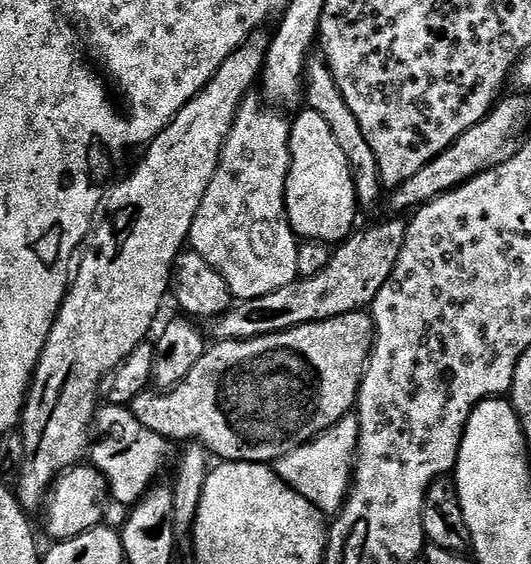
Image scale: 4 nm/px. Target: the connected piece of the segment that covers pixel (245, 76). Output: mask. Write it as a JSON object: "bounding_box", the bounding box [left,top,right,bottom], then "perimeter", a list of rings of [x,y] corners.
{"bounding_box":[16,30,270,510],"perimeter":[[[262,30],[255,32],[227,58],[208,86],[204,86],[196,98],[179,110],[176,118],[159,136],[145,145],[143,152],[146,153],[135,166],[134,173],[124,177],[122,184],[115,183],[109,189],[104,201],[104,216],[106,212],[110,220],[103,224],[101,221],[93,229],[88,247],[81,253],[82,261],[81,256],[77,261],[72,283],[48,334],[48,342],[26,394],[26,407],[22,409],[22,473],[18,476],[16,491],[19,502],[27,510],[41,509],[47,503],[55,480],[83,463],[92,443],[94,417],[98,415],[100,407],[98,391],[101,388],[103,391],[108,374],[119,368],[128,354],[136,350],[136,346],[147,343],[149,336],[146,335],[154,328],[154,319],[162,308],[162,299],[171,291],[178,255],[187,247],[192,222],[200,210],[200,202],[204,202],[204,194],[208,194],[208,182],[212,182],[218,169],[224,142],[238,111],[242,109],[242,103],[255,91],[254,84],[256,88],[262,68],[266,65],[270,36],[264,33]]]}

